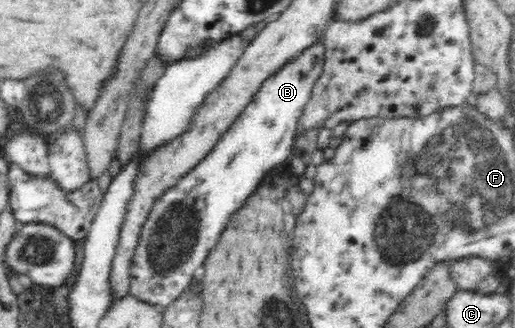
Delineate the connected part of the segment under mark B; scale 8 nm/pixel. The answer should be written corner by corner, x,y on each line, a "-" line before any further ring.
318,40
310,47
306,47
298,57
288,61
280,71
272,74
262,83
246,109
218,140
212,152
208,153
208,156
204,157
188,175
180,178
178,185
166,191
153,205
149,219
142,227
130,267
128,296
136,297
164,311
186,291
193,276
200,272
198,267
203,265
210,249
216,245
230,215
244,205
273,168
282,168
285,160
291,157
296,127
304,106
311,98
313,87
322,75
324,64
325,47
322,40

